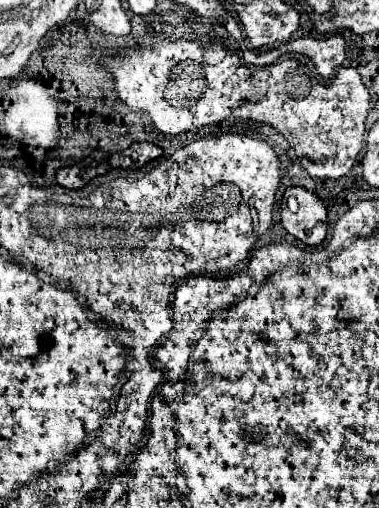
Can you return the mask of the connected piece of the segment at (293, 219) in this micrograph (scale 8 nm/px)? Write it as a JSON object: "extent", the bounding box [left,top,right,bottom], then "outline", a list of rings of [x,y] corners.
{"extent":[281,187,327,245],"outline":[[[289,187],[287,197],[289,195],[297,197],[299,211],[291,213],[283,199],[281,223],[283,223],[285,231],[307,245],[323,243],[325,233],[327,233],[327,211],[325,211],[325,205],[321,203],[321,199],[303,187]]]}

